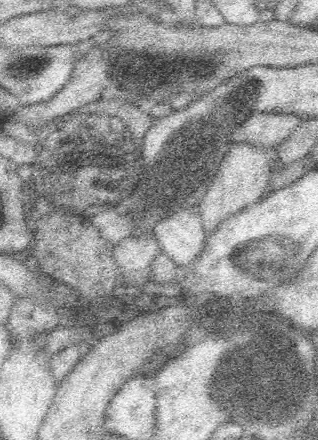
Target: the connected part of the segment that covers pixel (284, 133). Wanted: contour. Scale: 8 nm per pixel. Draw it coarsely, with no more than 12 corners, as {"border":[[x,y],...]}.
{"border":[[252,112],[230,143],[278,147],[302,121],[294,114]]}

